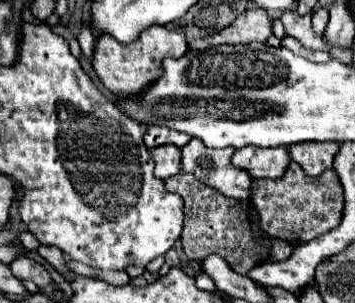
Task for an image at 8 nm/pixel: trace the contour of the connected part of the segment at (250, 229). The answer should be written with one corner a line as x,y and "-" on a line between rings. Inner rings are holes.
179,172
173,178
165,180
165,188
185,200
185,226
181,234
181,246
189,260
201,262
209,254
219,254
231,270
243,276
255,264
265,262
271,238
261,230
259,214
255,212
255,206
249,200
227,198
187,172

